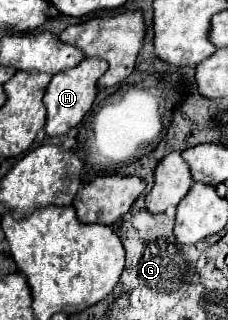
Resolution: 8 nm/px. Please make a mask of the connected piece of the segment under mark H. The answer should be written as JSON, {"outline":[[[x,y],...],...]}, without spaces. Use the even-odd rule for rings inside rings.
{"outline":[[[82,60],[78,66],[52,76],[52,80],[46,88],[46,94],[44,94],[44,106],[48,110],[44,132],[48,136],[52,136],[52,138],[62,136],[70,128],[80,124],[84,114],[92,108],[92,102],[94,102],[94,96],[96,96],[96,80],[104,72],[106,72],[106,62],[102,62],[102,60]]]}

